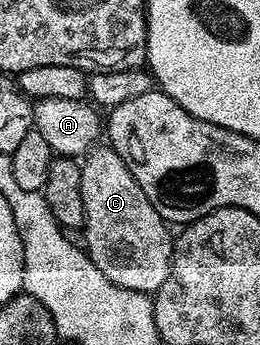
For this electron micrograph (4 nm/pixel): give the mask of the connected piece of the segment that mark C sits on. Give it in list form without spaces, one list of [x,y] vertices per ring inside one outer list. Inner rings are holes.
[[[101,143],[89,150],[80,162],[81,186],[83,187],[83,211],[85,212],[86,247],[85,252],[119,287],[136,293],[156,295],[159,287],[167,280],[173,262],[173,247],[175,244],[174,234],[169,234],[170,226],[155,211],[151,199],[143,195],[143,187],[131,175],[129,165],[108,144]]]

